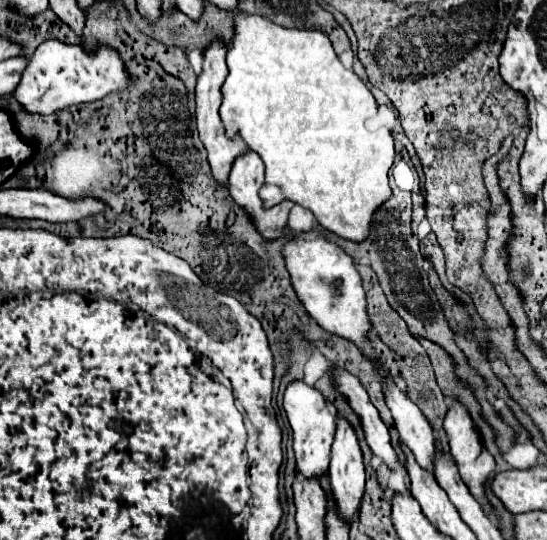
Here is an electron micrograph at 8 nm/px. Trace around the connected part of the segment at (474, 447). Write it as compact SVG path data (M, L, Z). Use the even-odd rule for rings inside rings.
M452 402L444 420L444 430L450 438L450 454L456 460L462 480L470 488L472 496L484 504L484 480L494 470L494 458L482 446L472 418L460 402Z

